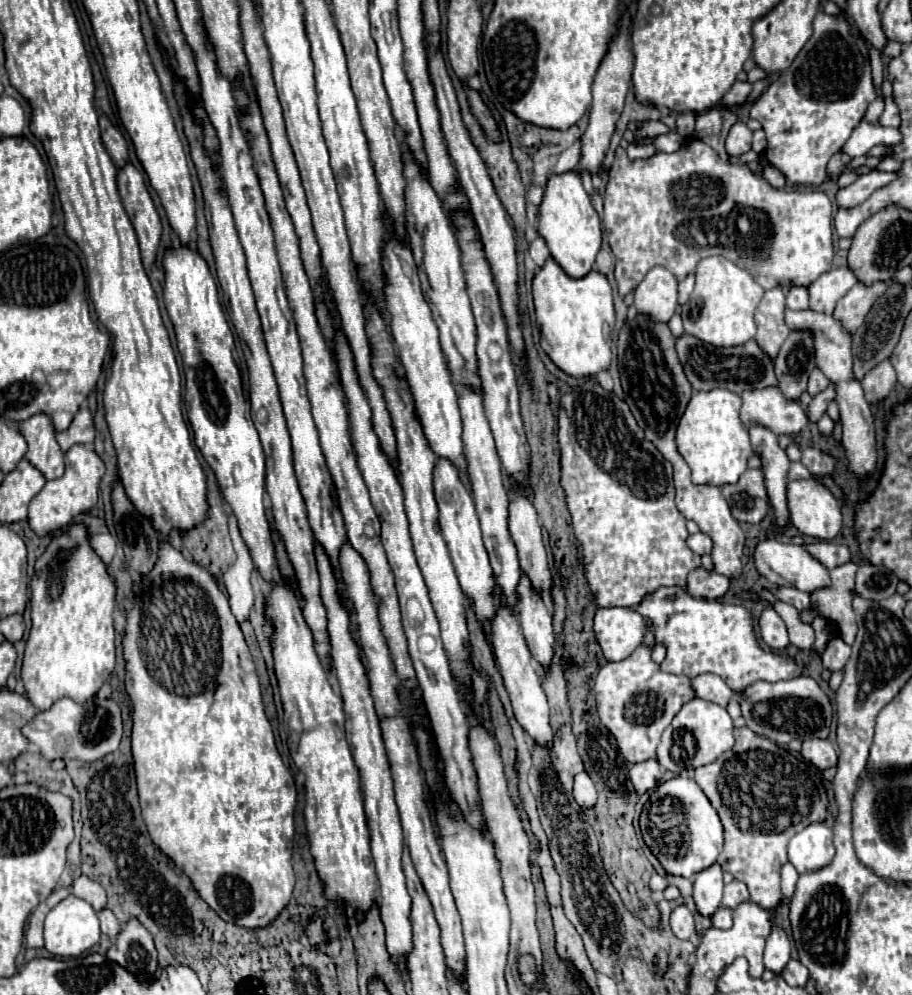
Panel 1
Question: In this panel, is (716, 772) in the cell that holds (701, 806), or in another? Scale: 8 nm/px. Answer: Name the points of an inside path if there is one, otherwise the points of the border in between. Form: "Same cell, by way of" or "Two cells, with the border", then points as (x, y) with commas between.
Two cells, with the border (692, 775), (697, 785), (701, 787), (703, 793), (705, 793), (713, 807), (717, 810), (723, 824), (724, 849), (719, 855), (717, 862)

